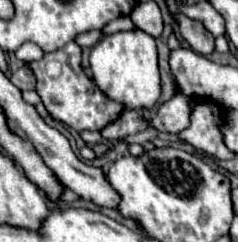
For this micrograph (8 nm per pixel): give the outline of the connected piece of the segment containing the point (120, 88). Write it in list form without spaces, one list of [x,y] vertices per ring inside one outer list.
[[[135,27],[131,31],[119,31],[101,37],[101,41],[91,51],[91,71],[93,81],[99,89],[125,105],[125,109],[145,107],[151,109],[159,99],[159,67],[157,67],[157,47],[155,39],[143,29]]]

